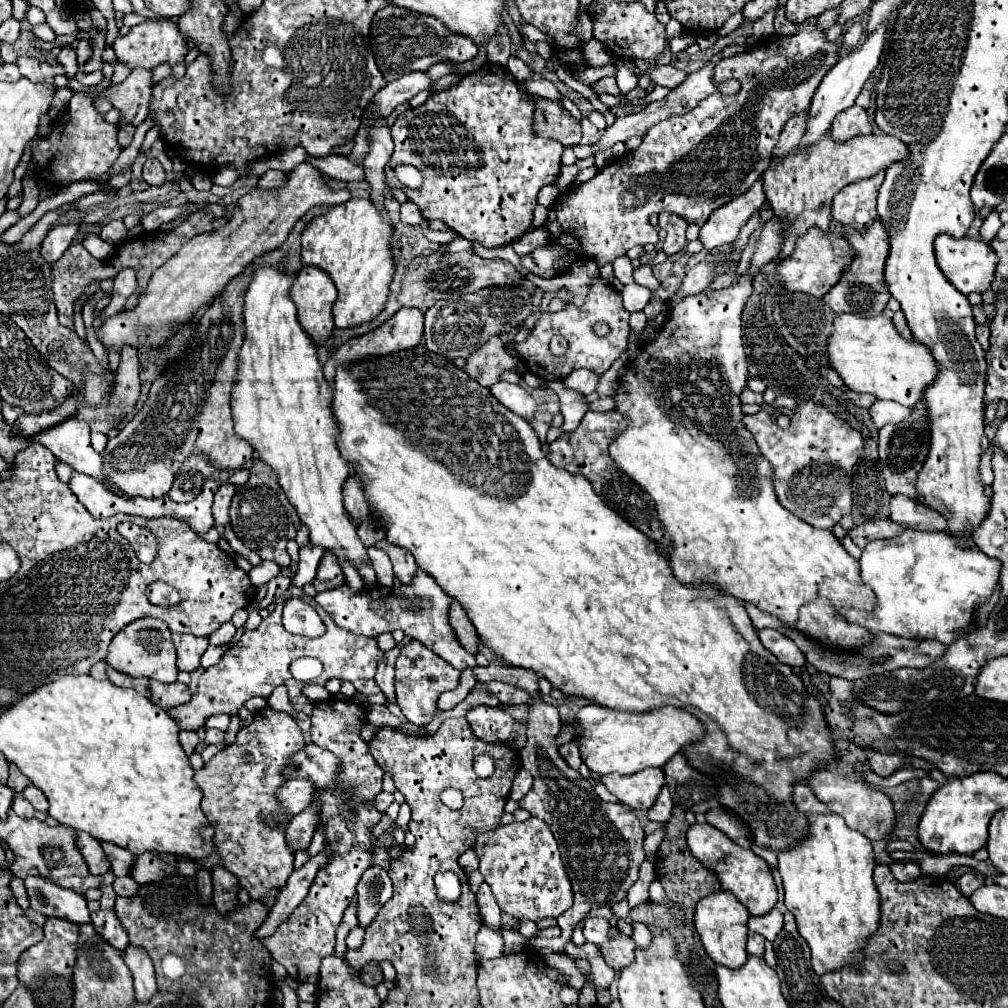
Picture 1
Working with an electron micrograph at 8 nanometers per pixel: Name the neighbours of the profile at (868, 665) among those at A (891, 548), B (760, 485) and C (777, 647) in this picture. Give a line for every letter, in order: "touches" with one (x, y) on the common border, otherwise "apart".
A: touches (910, 637)
B: touches (801, 631)
C: touches (789, 639)

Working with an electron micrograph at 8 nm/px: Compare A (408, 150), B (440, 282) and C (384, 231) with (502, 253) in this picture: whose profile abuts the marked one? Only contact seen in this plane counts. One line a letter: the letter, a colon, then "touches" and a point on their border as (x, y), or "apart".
A: touches (488, 247)
B: touches (493, 259)
C: apart

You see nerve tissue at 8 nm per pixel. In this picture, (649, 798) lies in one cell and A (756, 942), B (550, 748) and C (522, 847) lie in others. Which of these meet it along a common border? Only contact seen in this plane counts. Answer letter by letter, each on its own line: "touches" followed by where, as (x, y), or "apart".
A: apart
B: touches (626, 805)
C: apart

